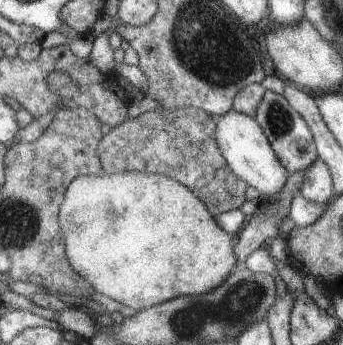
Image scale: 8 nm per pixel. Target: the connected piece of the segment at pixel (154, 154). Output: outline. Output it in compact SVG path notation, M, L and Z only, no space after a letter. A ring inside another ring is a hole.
M196 107L166 108L145 111L137 118L126 119L122 124L114 127L110 133L104 135L98 148L99 158L102 160L106 174L120 174L128 171L142 171L143 173L158 173L176 179L193 191L206 204L207 210L214 216L224 212L240 209L246 202L246 182L243 182L235 172L228 167L218 140L216 139L216 122L214 116Z

